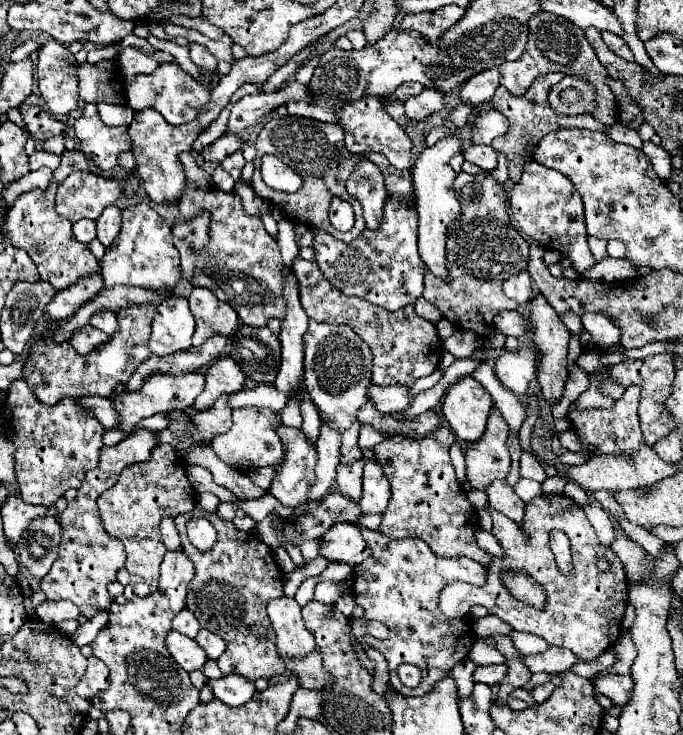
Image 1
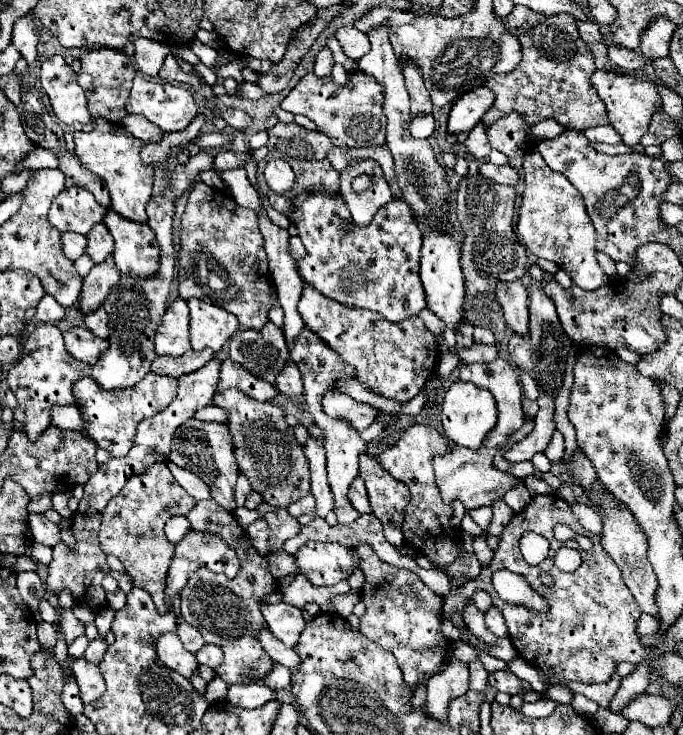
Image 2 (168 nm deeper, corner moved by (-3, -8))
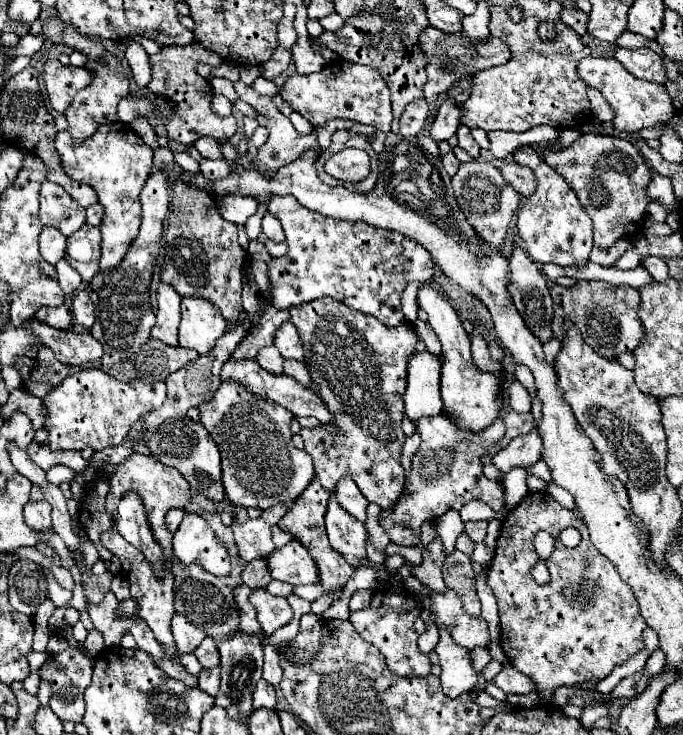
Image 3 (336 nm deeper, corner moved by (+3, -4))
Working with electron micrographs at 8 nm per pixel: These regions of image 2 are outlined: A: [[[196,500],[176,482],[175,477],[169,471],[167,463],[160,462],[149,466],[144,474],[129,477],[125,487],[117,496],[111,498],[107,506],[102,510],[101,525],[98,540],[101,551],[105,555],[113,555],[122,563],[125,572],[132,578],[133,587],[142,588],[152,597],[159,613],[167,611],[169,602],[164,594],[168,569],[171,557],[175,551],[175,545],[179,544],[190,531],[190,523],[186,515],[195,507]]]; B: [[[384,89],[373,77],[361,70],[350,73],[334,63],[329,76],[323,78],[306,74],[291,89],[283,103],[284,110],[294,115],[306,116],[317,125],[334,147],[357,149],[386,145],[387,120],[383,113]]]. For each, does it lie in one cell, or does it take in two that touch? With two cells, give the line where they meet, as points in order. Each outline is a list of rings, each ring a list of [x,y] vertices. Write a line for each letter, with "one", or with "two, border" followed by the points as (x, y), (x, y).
A: two, border (185, 516), (173, 515), (164, 524), (164, 536), (174, 545)
B: two, border (350, 73), (348, 84), (344, 86), (337, 85), (329, 76)

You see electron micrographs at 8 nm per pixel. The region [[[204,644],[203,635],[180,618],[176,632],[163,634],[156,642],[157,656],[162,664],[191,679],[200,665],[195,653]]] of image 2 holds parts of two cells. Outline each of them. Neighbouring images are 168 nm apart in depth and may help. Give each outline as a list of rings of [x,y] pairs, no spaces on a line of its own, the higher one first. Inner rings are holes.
[[[181,618],[178,621],[176,634],[189,653],[197,653],[197,650],[200,650],[205,644],[203,635],[200,634],[195,627],[189,625],[188,622],[185,622],[185,620]]]
[[[176,632],[163,634],[156,642],[157,656],[162,664],[191,679],[197,673],[199,662],[195,653],[189,653]]]

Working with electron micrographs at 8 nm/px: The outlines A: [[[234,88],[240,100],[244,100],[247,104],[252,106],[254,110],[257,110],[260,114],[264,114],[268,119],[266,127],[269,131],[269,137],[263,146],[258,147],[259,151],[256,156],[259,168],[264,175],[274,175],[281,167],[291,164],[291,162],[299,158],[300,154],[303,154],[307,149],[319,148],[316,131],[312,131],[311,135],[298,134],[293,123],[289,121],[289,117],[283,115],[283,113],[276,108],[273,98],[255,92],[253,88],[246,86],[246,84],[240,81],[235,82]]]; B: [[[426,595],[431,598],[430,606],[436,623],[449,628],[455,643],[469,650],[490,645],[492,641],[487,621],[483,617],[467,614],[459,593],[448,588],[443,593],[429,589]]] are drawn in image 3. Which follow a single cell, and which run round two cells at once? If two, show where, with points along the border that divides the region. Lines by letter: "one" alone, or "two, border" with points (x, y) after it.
A: one
B: one

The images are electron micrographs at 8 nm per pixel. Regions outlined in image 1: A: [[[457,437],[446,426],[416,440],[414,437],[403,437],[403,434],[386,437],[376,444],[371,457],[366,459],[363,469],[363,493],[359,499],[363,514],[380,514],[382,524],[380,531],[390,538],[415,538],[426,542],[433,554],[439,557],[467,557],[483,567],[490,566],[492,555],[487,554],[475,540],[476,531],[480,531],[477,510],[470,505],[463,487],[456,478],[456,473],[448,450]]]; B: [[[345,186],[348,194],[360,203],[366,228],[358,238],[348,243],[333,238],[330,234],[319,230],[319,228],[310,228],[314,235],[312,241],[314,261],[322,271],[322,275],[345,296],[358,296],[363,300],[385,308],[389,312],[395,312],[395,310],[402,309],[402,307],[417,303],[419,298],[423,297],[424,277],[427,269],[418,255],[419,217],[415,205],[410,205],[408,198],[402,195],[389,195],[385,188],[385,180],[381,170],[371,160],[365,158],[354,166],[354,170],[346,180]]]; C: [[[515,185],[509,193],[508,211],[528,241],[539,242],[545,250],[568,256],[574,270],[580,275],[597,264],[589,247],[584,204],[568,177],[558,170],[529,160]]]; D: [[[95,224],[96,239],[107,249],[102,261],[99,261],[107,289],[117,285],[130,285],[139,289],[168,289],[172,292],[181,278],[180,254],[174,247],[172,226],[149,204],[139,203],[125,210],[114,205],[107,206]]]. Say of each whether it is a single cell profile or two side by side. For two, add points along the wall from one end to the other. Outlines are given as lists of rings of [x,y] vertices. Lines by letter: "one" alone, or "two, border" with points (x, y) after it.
A: two, border (371, 457), (382, 468), (390, 486), (390, 496), (381, 514)
B: two, border (389, 195), (385, 198), (382, 206), (379, 226), (375, 229), (366, 228)
C: one
D: two, border (121, 210), (119, 231), (107, 249)

